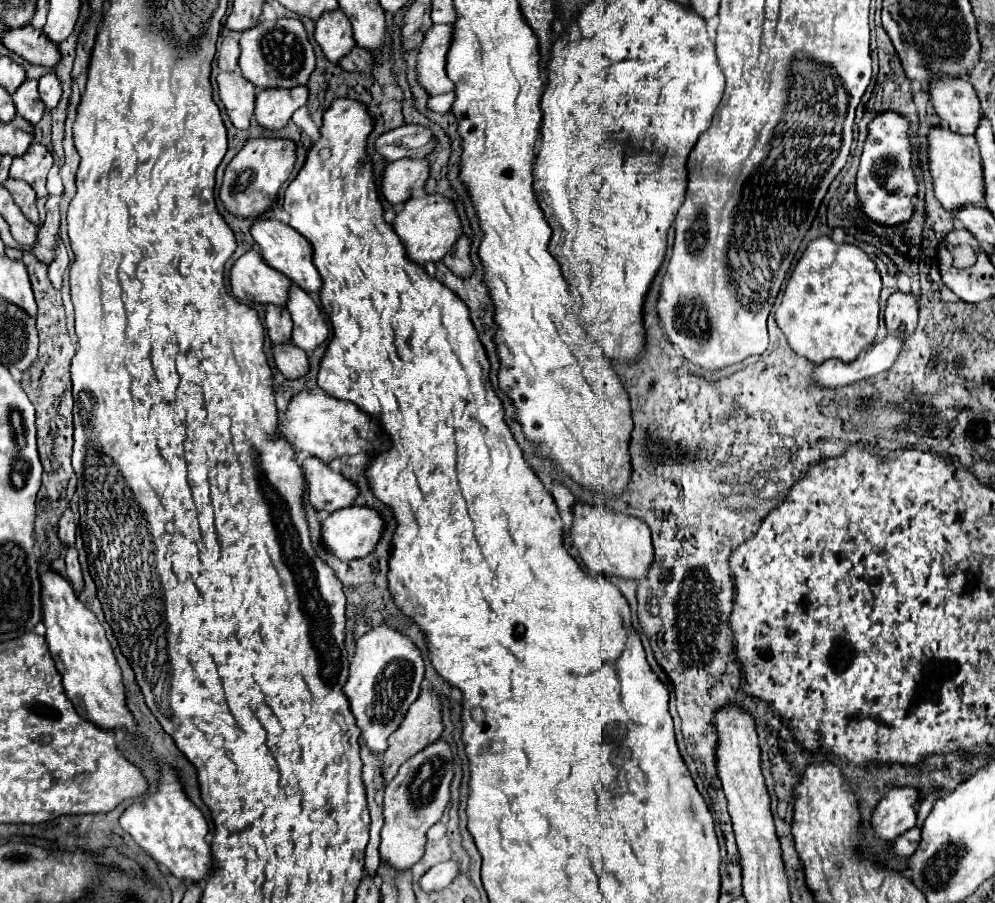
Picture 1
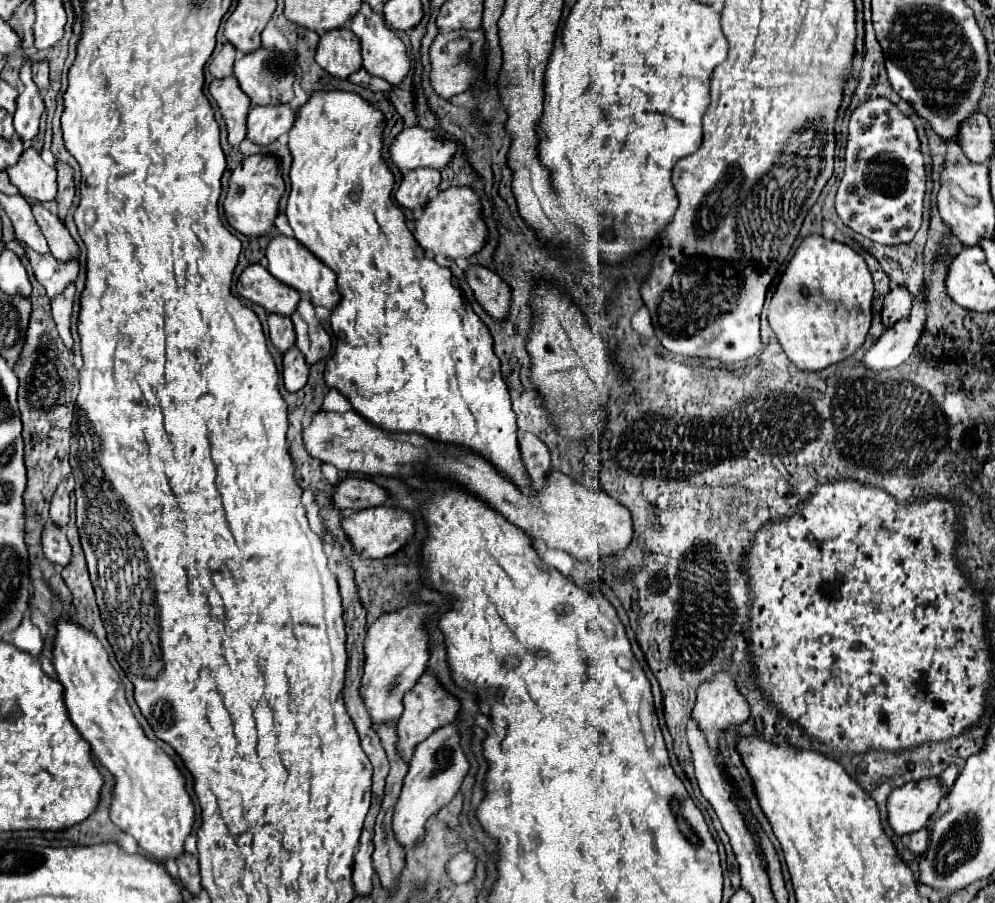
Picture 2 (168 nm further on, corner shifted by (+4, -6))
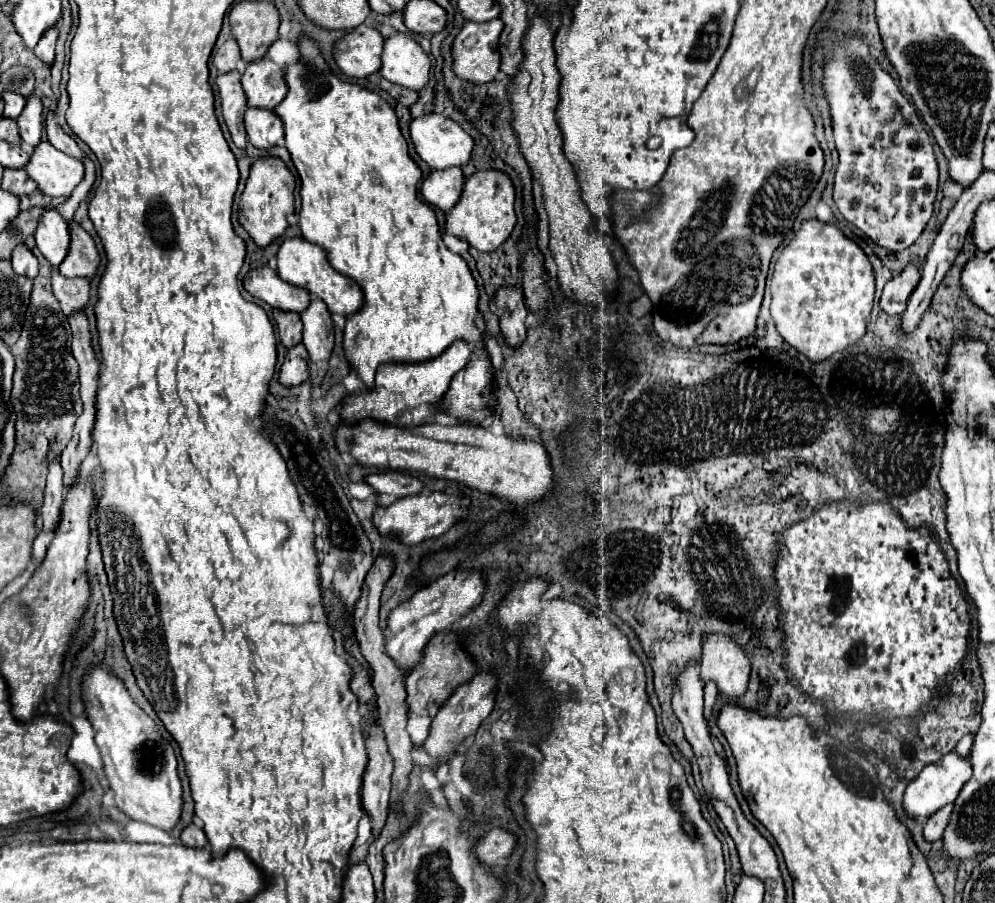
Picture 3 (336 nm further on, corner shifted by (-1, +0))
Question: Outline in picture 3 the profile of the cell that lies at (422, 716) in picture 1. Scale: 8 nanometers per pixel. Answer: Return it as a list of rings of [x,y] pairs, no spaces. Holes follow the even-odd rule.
[[[450,632],[436,634],[424,648],[424,660],[406,678],[408,710],[418,716],[428,716],[430,704],[436,704],[440,708],[446,702],[446,698],[452,696],[452,690],[456,690],[460,684],[466,684],[474,674],[476,674],[476,666],[468,658],[468,654],[458,646],[456,634]]]

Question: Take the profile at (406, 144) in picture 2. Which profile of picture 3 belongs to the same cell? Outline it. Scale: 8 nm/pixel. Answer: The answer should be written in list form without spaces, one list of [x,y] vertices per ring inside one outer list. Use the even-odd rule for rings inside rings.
[[[426,114],[414,118],[410,124],[410,138],[416,154],[430,168],[462,166],[472,152],[472,138],[450,118],[440,114]]]

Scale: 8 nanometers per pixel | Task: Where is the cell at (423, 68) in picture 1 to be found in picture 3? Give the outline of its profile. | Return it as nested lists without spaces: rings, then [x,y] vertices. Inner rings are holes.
[[[500,18],[492,20],[492,22],[466,22],[462,26],[462,30],[458,32],[458,36],[452,42],[452,70],[458,78],[472,82],[472,84],[484,84],[484,82],[492,82],[500,70],[500,52],[498,52],[498,36],[502,32],[504,24]]]

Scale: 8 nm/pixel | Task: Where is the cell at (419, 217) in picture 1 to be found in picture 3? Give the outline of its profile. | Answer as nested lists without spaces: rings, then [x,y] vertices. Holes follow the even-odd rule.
[[[480,170],[466,178],[460,200],[446,214],[444,230],[460,240],[466,240],[480,252],[492,252],[506,242],[516,224],[514,214],[514,186],[510,178],[498,170]]]

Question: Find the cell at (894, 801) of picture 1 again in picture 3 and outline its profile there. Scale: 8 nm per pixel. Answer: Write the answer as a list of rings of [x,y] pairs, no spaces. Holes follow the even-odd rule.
[[[950,752],[948,756],[944,756],[942,760],[938,760],[936,764],[928,764],[908,786],[904,792],[904,812],[910,818],[928,818],[934,812],[938,812],[938,808],[952,804],[960,792],[960,788],[964,786],[964,782],[972,776],[972,768],[970,762],[960,758],[956,752]]]

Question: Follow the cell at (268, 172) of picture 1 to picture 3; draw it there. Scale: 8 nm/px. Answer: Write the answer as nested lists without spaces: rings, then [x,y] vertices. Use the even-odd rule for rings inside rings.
[[[260,158],[250,166],[250,176],[240,198],[240,224],[258,246],[268,246],[288,228],[286,216],[294,212],[294,186],[296,180],[280,158]]]

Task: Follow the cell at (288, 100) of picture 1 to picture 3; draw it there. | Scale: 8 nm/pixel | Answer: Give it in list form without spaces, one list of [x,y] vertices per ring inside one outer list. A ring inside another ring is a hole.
[[[248,108],[246,116],[246,134],[256,148],[270,148],[284,144],[284,122],[276,116],[274,110],[266,108]]]

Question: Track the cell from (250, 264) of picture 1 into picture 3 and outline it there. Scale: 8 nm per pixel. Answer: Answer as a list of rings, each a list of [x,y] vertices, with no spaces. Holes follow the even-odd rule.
[[[268,264],[254,268],[244,278],[244,288],[254,298],[264,300],[272,308],[292,310],[292,308],[308,308],[310,294],[304,288],[292,286],[284,282]]]

